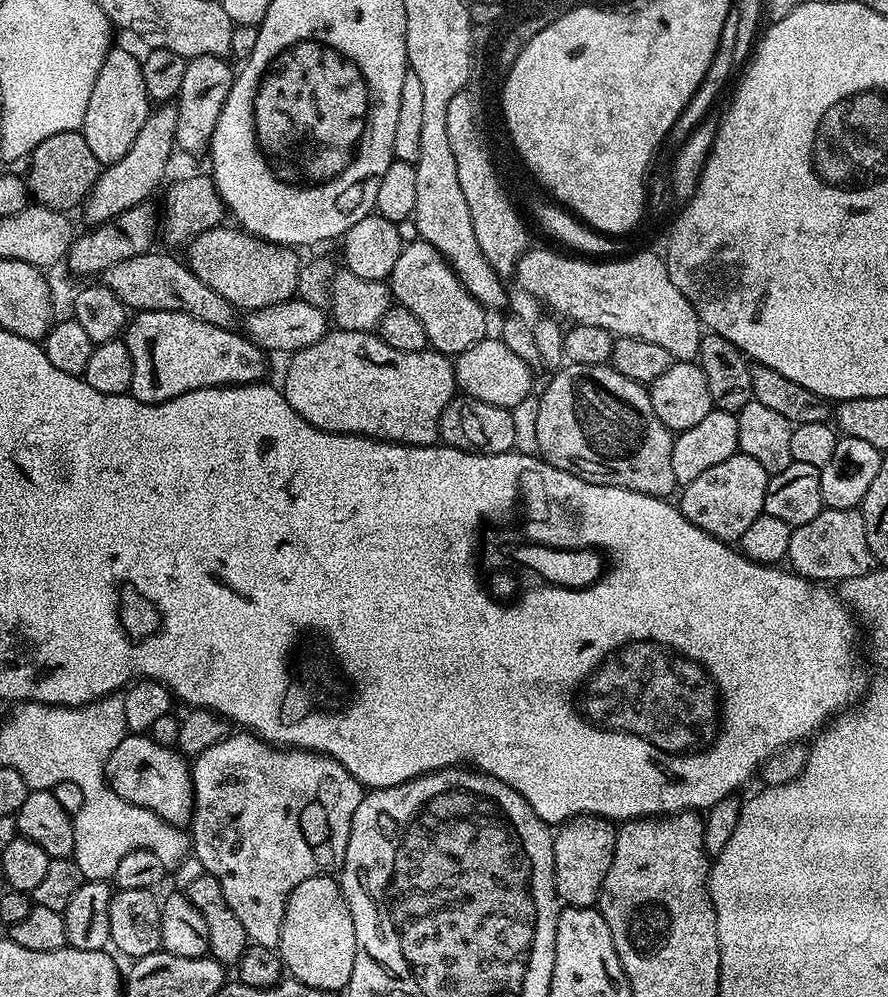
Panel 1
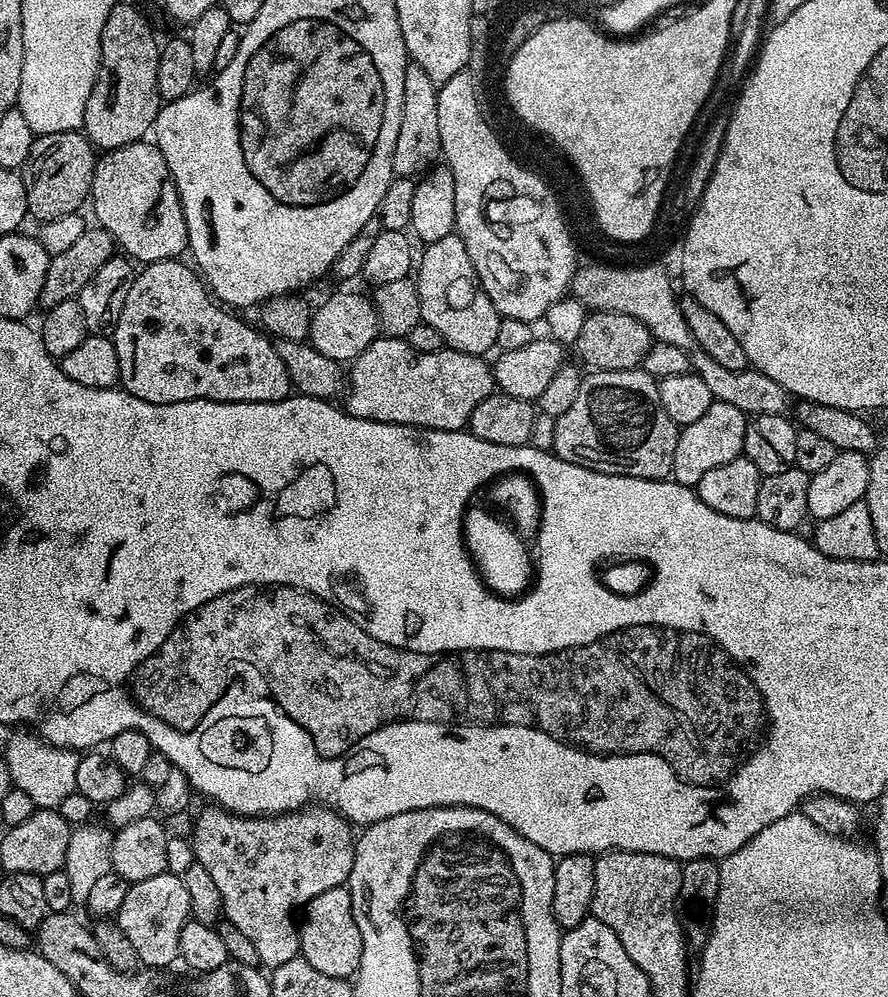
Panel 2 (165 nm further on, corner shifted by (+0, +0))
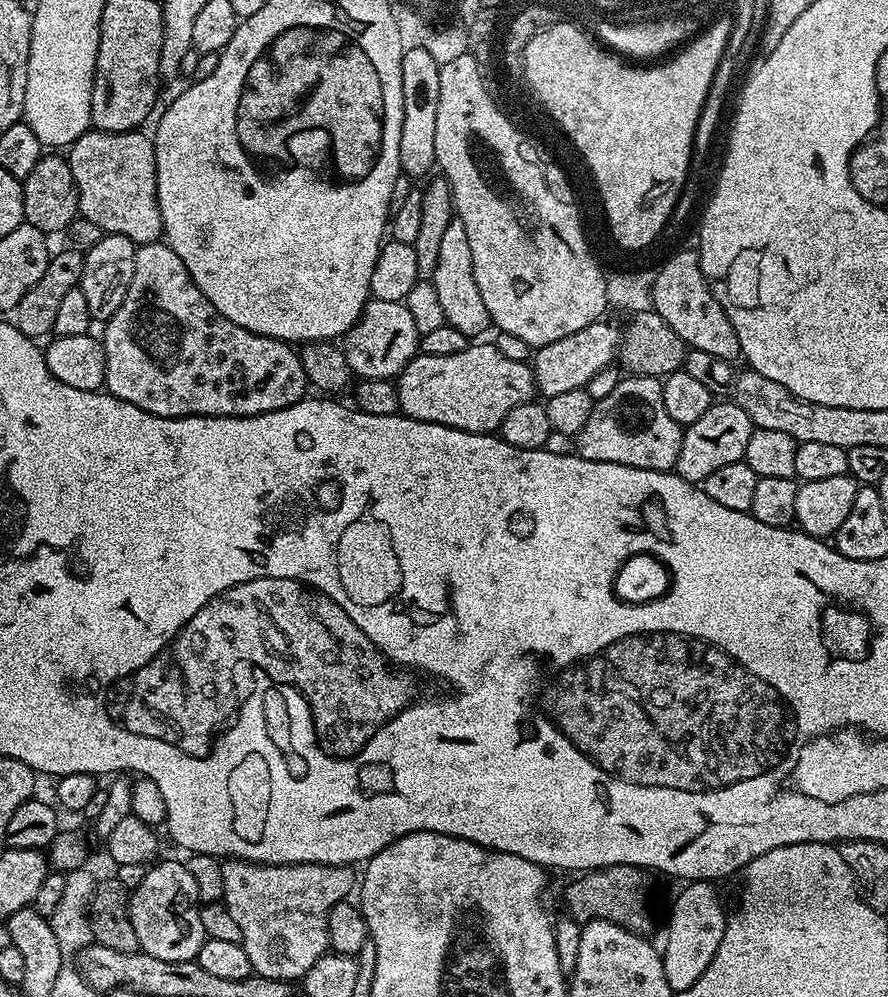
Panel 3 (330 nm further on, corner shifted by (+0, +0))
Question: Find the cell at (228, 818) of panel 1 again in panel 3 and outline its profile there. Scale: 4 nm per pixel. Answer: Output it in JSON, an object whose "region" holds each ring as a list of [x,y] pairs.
{"region":[[[225,859],[222,863],[222,903],[242,930],[240,943],[257,976],[299,981],[329,951],[328,919],[334,906],[345,903],[357,891],[358,876],[351,867],[338,864],[252,864],[249,860]]]}

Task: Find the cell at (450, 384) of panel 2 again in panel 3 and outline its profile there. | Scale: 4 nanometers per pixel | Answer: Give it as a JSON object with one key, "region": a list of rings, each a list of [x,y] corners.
{"region":[[[480,342],[469,343],[462,354],[418,354],[413,358],[394,380],[400,412],[411,420],[450,426],[463,432],[492,434],[514,406],[537,399],[531,363],[523,364],[506,358],[495,343],[476,343]]]}

